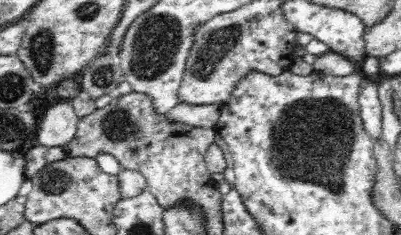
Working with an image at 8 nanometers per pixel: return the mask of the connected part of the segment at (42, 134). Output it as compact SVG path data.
M69 100L57 102L46 110L39 120L36 130L37 144L43 146L61 146L67 144L76 135L78 116Z

